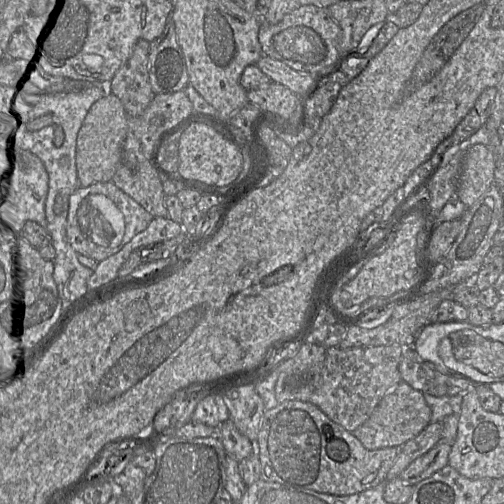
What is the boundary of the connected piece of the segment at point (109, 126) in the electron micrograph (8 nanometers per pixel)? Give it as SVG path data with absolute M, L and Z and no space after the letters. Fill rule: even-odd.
M111 92L98 99L88 111L77 136L76 169L79 186L112 181L122 163L123 144L127 135L127 114L122 102Z

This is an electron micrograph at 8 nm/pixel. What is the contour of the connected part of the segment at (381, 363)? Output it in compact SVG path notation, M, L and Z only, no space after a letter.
M401 345L328 348L321 386L312 394L310 402L332 421L354 432L369 419L386 392L403 381L399 371L403 350Z

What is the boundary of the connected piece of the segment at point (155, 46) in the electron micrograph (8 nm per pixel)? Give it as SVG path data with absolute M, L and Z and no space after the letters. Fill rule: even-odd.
M172 12L167 17L162 35L150 42L147 70L155 95L180 91L189 84Z

